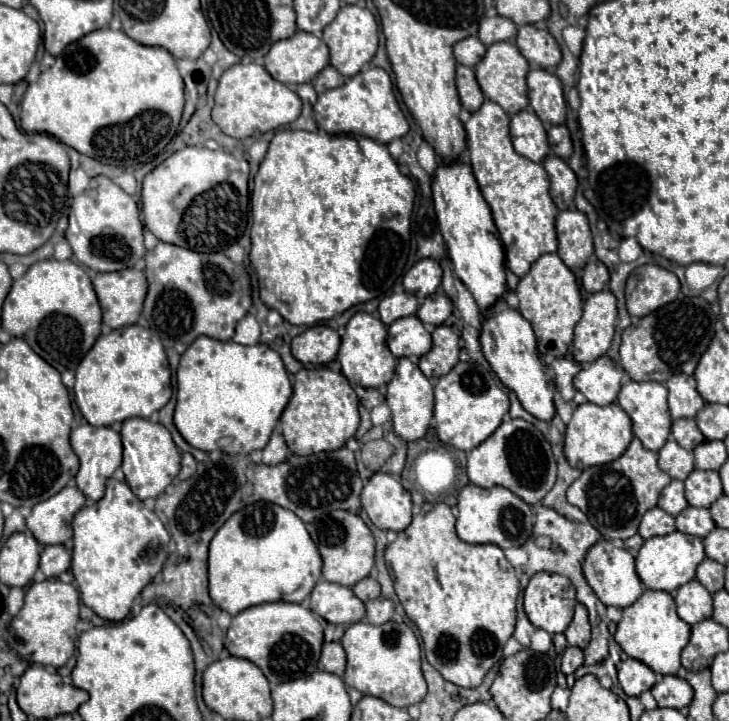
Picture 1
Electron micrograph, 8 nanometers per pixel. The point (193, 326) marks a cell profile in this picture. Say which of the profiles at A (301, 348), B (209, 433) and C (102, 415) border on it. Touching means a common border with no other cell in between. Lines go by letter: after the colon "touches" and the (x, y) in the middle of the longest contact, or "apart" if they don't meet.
A: apart
B: touches (214, 338)
C: touches (153, 332)

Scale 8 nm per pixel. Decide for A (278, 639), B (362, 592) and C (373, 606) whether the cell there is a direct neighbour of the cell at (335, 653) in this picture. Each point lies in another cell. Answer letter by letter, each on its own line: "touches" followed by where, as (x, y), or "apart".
A: touches (319, 656)
B: apart
C: apart

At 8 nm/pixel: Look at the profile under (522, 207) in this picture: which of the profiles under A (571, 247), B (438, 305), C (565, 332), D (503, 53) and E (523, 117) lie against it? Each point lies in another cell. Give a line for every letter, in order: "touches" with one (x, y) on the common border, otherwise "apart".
A: touches (556, 231)
B: apart
C: touches (536, 260)
D: touches (498, 104)
E: touches (515, 149)

